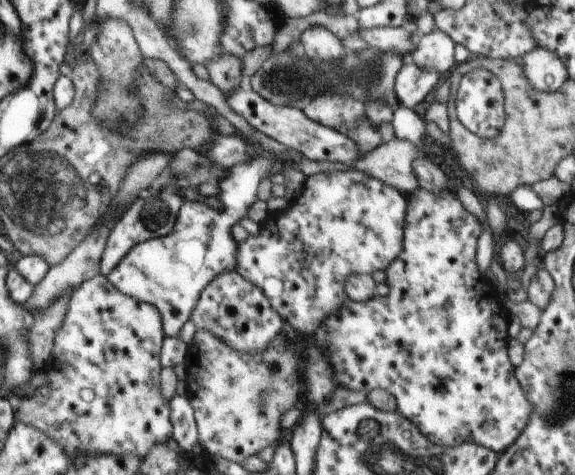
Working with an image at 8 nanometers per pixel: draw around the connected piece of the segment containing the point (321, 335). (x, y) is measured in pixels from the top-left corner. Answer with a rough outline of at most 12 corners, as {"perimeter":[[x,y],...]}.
{"perimeter":[[460,192],[409,193],[388,294],[313,332],[337,386],[501,454],[532,404]]}

